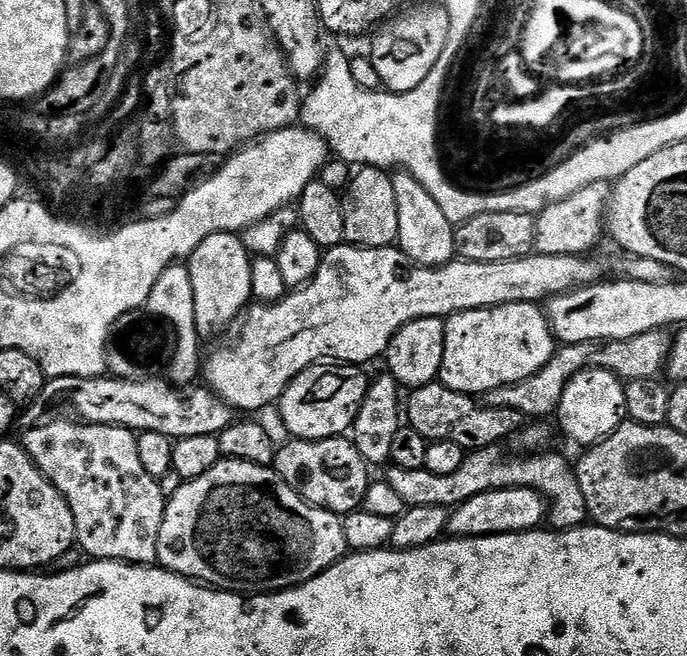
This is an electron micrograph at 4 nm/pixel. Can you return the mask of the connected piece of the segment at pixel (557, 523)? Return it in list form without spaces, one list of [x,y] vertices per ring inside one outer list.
[[[503,447],[483,448],[477,452],[469,451],[464,457],[462,466],[458,466],[458,470],[454,470],[451,474],[430,474],[430,470],[419,468],[418,470],[402,470],[401,468],[392,466],[387,469],[386,479],[388,485],[391,486],[399,496],[405,506],[413,508],[414,506],[442,506],[446,509],[458,507],[462,502],[466,502],[470,498],[474,498],[474,494],[482,494],[490,490],[498,490],[499,488],[532,488],[535,492],[539,492],[544,497],[547,507],[550,509],[550,524],[556,530],[566,528],[581,527],[589,519],[588,507],[586,506],[586,498],[582,498],[582,486],[578,486],[578,478],[576,477],[575,467],[564,456],[559,456],[556,450],[548,450],[543,454],[533,455],[531,458],[520,458],[524,460],[507,460],[504,457]]]

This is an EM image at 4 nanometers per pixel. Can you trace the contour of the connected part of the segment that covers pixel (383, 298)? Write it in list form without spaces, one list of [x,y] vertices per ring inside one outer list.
[[[342,243],[336,248],[327,249],[327,251],[321,255],[318,274],[310,283],[304,285],[302,288],[289,291],[288,295],[285,296],[283,300],[279,300],[277,304],[249,307],[246,315],[243,317],[242,323],[239,325],[239,327],[241,326],[240,337],[238,337],[229,348],[220,348],[209,360],[207,357],[207,359],[203,361],[202,376],[203,379],[208,379],[205,380],[207,387],[211,388],[217,396],[221,396],[231,408],[239,410],[244,414],[256,414],[259,408],[264,408],[267,404],[275,405],[280,397],[284,395],[284,391],[287,390],[290,381],[292,381],[299,372],[305,372],[306,369],[312,367],[314,364],[328,361],[364,366],[367,365],[367,360],[372,360],[375,356],[377,356],[377,358],[383,357],[385,350],[388,349],[388,343],[394,338],[394,334],[398,330],[402,330],[402,326],[406,326],[418,318],[447,318],[459,312],[469,312],[470,310],[478,310],[479,308],[497,308],[498,306],[506,306],[507,304],[540,304],[553,296],[561,296],[567,292],[574,291],[576,288],[585,288],[591,284],[599,284],[602,280],[602,276],[600,276],[600,264],[596,260],[591,260],[592,258],[593,257],[588,254],[571,256],[570,254],[542,254],[541,252],[536,252],[531,256],[510,258],[510,262],[470,262],[469,260],[457,258],[452,260],[449,264],[442,265],[441,268],[422,268],[417,266],[405,252],[401,252],[399,247],[396,246],[391,248],[355,248],[353,244]]]

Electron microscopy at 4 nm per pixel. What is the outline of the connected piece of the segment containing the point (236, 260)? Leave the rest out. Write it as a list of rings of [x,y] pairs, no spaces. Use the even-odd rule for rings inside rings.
[[[231,232],[210,234],[204,239],[202,246],[198,246],[198,250],[194,250],[188,257],[186,263],[190,270],[190,286],[194,286],[196,328],[201,337],[208,338],[219,328],[226,327],[231,320],[241,319],[242,313],[252,300],[252,262],[253,257],[241,237]]]

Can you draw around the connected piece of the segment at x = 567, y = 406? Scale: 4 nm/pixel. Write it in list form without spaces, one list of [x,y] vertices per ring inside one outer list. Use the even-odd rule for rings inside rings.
[[[587,368],[566,386],[566,394],[562,394],[562,402],[558,409],[560,428],[576,444],[591,446],[599,444],[614,430],[618,430],[628,420],[628,407],[626,406],[625,381],[605,368]]]

